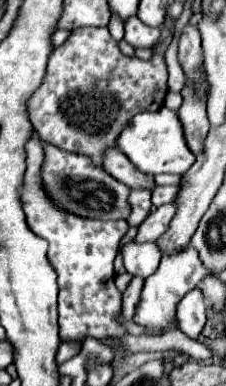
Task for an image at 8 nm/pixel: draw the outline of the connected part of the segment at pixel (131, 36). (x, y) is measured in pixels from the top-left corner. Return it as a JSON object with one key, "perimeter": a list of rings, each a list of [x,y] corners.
{"perimeter":[[[129,17],[125,23],[125,41],[135,49],[155,49],[159,43],[159,29],[143,25],[137,17]]]}

